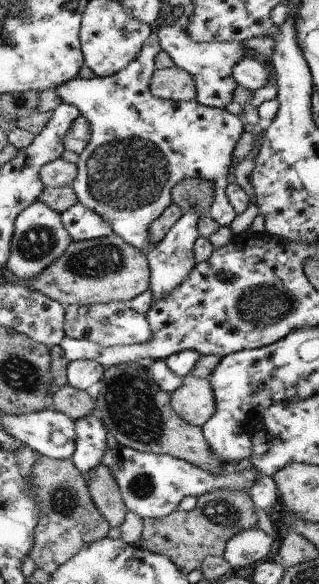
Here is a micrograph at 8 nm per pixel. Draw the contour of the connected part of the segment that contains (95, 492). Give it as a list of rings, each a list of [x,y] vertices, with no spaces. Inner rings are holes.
[[[99,464],[93,470],[89,470],[84,475],[84,479],[91,500],[109,527],[119,526],[123,522],[127,510],[109,470]]]

